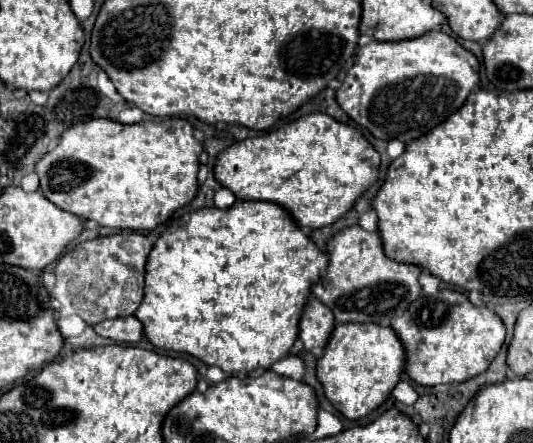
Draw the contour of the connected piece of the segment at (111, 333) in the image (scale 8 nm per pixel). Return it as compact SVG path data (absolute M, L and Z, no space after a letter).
M134 315L106 319L98 325L94 325L94 331L96 331L96 335L106 337L116 343L136 343L138 339L142 339L142 325Z

